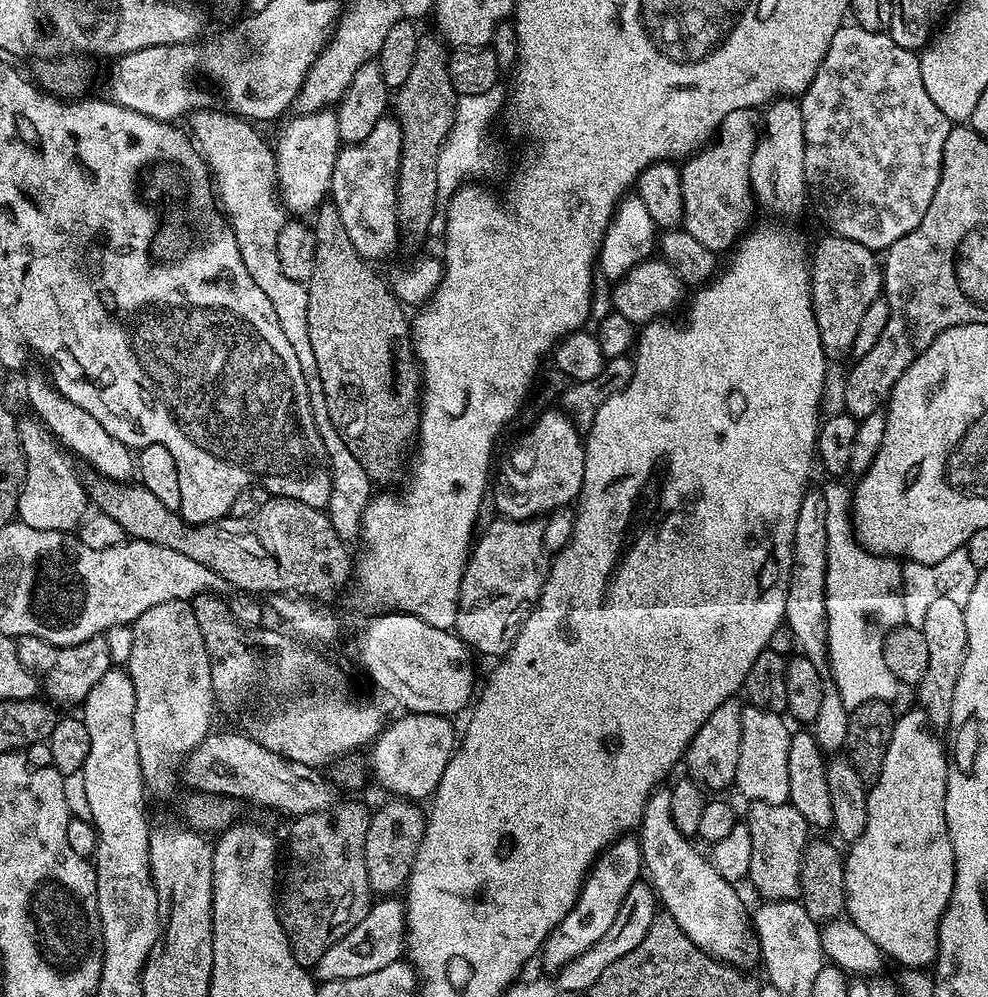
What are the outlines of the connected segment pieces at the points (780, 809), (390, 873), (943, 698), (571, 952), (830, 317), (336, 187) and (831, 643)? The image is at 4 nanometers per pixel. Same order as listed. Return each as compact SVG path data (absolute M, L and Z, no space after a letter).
M752 802L747 805L746 823L752 838L748 880L764 902L796 900L800 896L800 871L804 866L804 851L810 843L810 826L791 802L771 804Z
M403 798L389 801L371 813L366 830L366 874L376 894L396 894L407 885L426 823L425 809L419 803Z
M938 598L930 605L930 610L926 610L922 631L926 638L926 646L930 646L930 666L926 670L926 678L918 685L918 692L920 692L918 704L927 712L929 725L933 729L941 730L940 728L952 724L954 686L958 686L958 678L962 674L968 649L964 605L953 602L951 598Z
M632 834L621 836L596 857L570 914L566 914L562 922L558 922L556 929L544 941L542 957L544 956L544 968L548 971L545 973L559 972L567 964L574 962L574 958L586 954L586 950L590 950L590 946L594 946L594 942L598 942L598 938L602 938L602 934L610 930L614 918L618 918L618 910L622 910L622 900L626 898L626 894L630 894L630 886L641 879L643 867L640 841Z
M835 234L828 237L816 248L816 257L810 260L812 282L812 305L822 338L824 355L829 358L848 356L852 351L858 328L866 310L873 302L881 299L884 287L884 274L881 261L873 249L862 246L850 238Z
M385 116L362 142L341 147L334 162L331 203L335 204L338 214L342 214L342 226L346 226L346 234L350 234L350 242L354 242L354 250L369 262L386 259L402 240L396 213L396 173L400 170L401 150L399 121Z
M832 478L827 481L829 484L822 488L824 500L826 502L826 528L828 534L828 558L826 560L826 618L828 619L828 666L830 669L830 678L835 681L838 690L842 694L842 702L848 709L857 708L870 702L871 700L882 700L885 702L895 701L896 688L898 689L898 681L894 678L894 674L890 674L890 666L886 666L886 658L884 657L884 643L888 641L888 635L893 630L904 624L904 615L906 614L906 602L904 601L904 574L902 564L899 559L869 552L859 540L856 539L854 531L854 512L852 507L853 489L848 488L840 478Z

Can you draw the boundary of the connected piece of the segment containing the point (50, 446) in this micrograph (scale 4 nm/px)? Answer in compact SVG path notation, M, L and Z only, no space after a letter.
M20 418L17 419L16 425L26 462L26 478L16 507L19 523L34 526L34 530L58 530L71 533L79 529L89 511L90 501L85 485L80 485L80 480L72 469L73 461L39 420Z

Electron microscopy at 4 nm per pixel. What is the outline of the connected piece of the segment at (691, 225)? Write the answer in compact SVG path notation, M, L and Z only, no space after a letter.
M751 108L726 114L711 143L693 152L680 168L680 189L684 203L683 231L689 232L694 239L702 242L702 246L717 254L727 253L750 228L748 223L752 220L754 193L748 167L752 165L758 139L756 120L752 116L755 115Z

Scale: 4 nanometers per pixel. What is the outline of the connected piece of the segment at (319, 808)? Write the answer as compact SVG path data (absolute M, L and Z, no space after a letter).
M213 731L184 759L182 780L197 793L205 796L222 796L237 802L258 804L273 808L287 818L327 812L337 803L337 789L321 769L290 762L274 750L266 750L251 735L240 732Z

